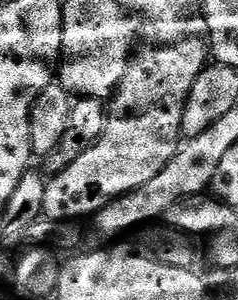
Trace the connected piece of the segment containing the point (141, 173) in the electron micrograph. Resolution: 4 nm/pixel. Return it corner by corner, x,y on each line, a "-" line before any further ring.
183,38
172,46
159,46
156,50
147,50
141,54
132,61
125,80
110,99
107,123
105,132
101,132
101,140
97,140
97,144
77,156
77,160
73,160
69,168
48,181
43,213
54,222
90,219
114,198
133,192
133,188
141,188
141,184
149,184
149,180
153,180
153,176
157,176
157,172
161,172
165,164
169,164
169,160
173,160
173,156
179,153
181,139
184,137
183,117
187,101
193,92
197,76
201,76
201,72
209,65
208,43
204,39
202,42
199,38

